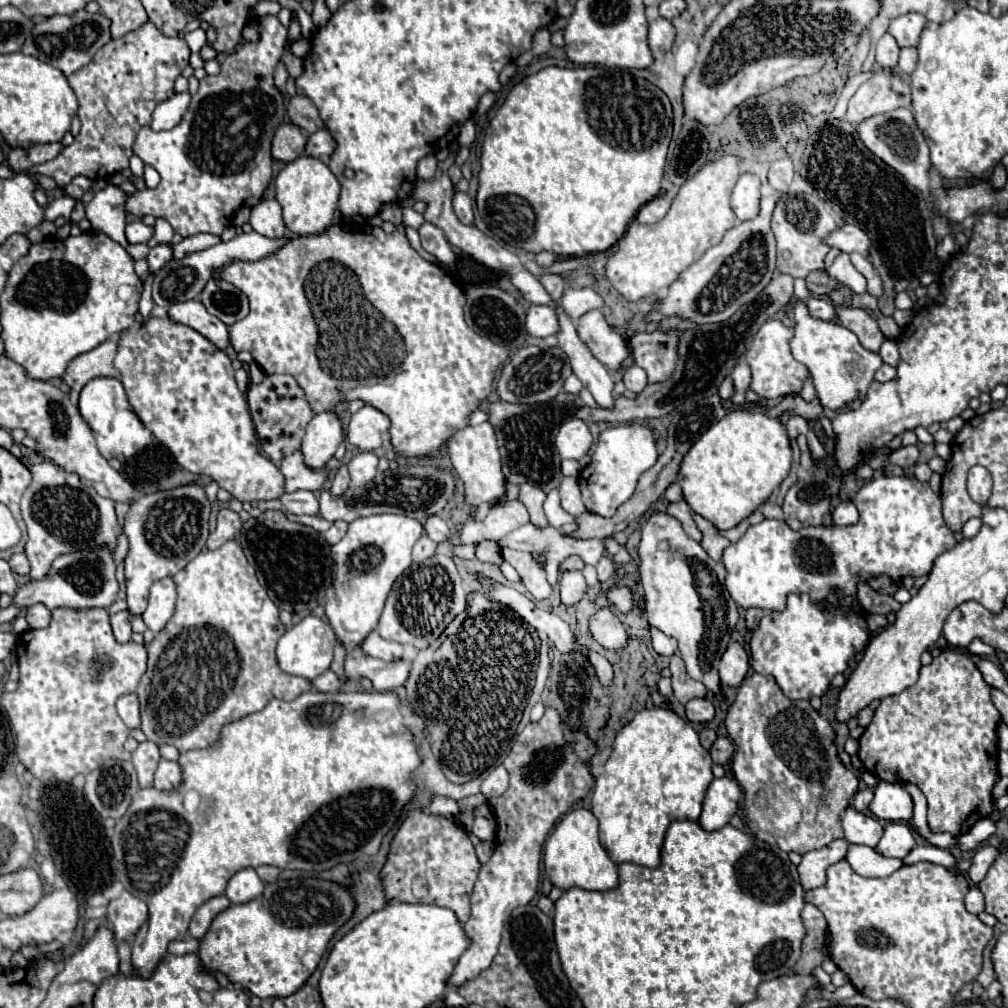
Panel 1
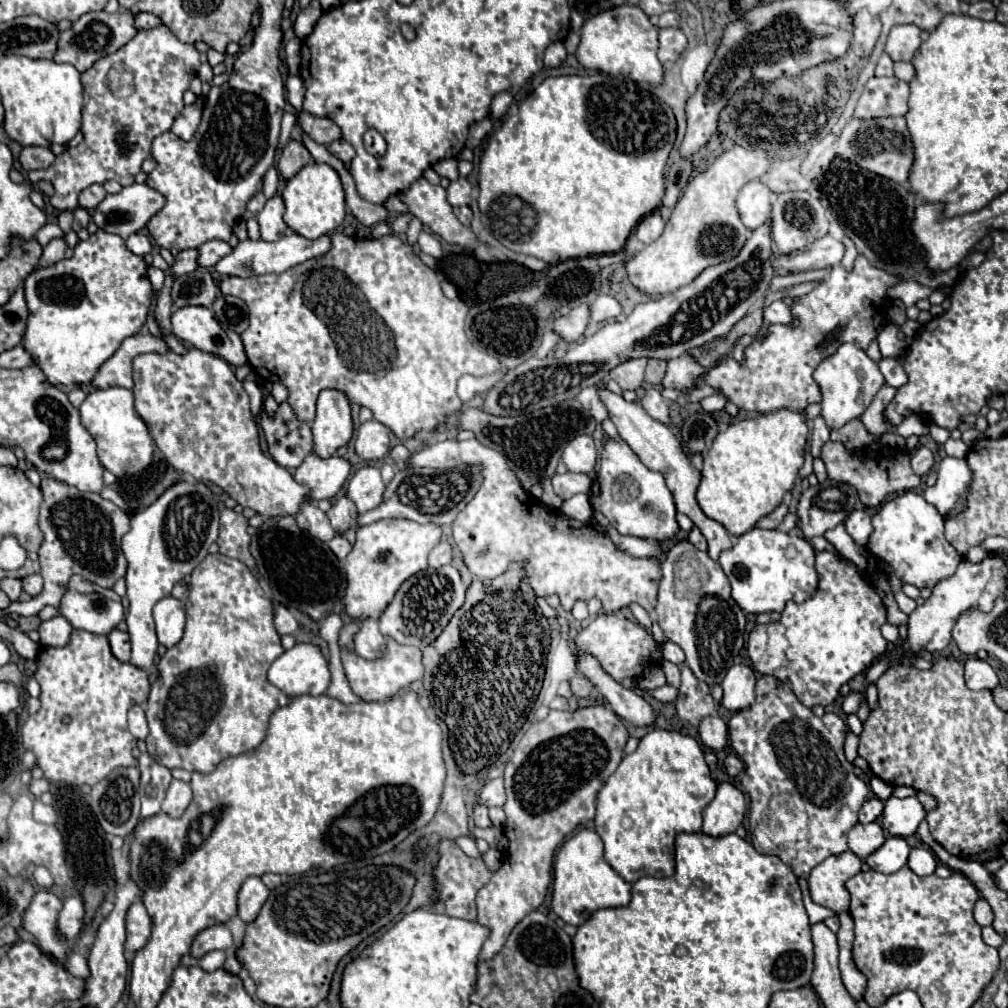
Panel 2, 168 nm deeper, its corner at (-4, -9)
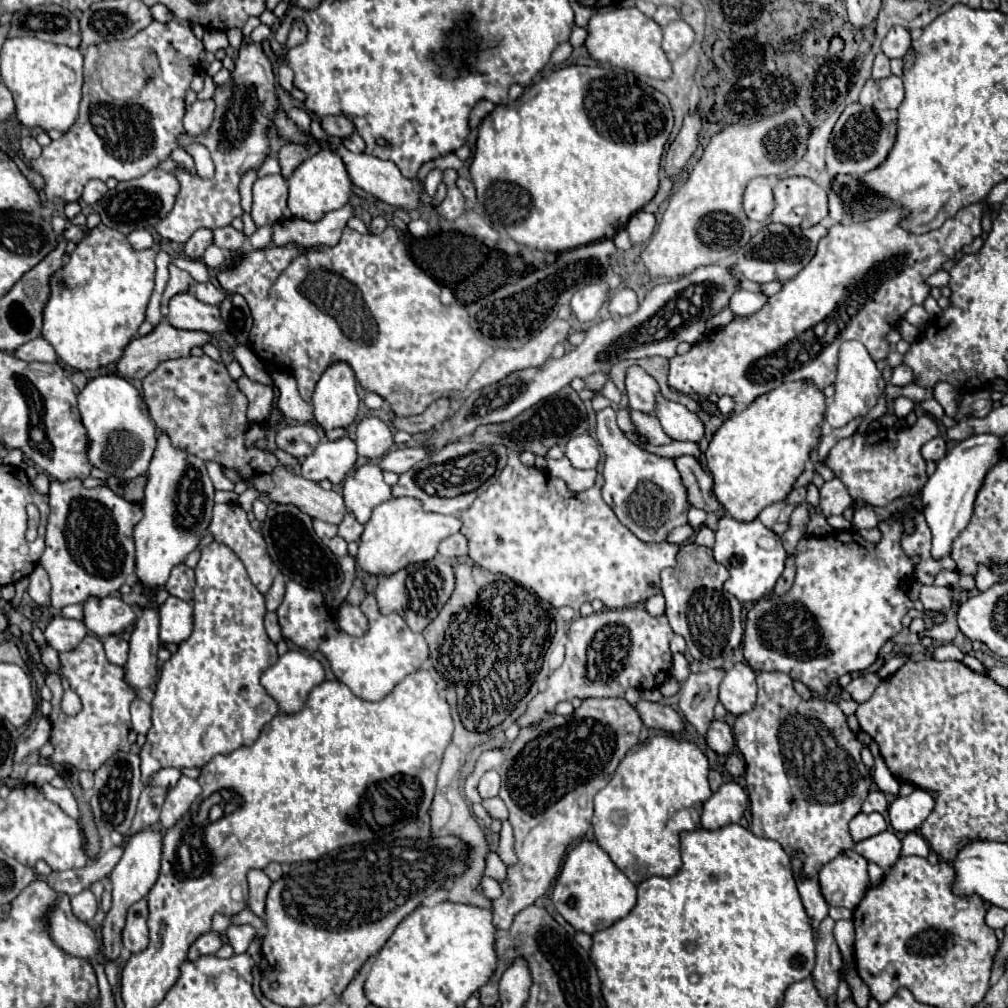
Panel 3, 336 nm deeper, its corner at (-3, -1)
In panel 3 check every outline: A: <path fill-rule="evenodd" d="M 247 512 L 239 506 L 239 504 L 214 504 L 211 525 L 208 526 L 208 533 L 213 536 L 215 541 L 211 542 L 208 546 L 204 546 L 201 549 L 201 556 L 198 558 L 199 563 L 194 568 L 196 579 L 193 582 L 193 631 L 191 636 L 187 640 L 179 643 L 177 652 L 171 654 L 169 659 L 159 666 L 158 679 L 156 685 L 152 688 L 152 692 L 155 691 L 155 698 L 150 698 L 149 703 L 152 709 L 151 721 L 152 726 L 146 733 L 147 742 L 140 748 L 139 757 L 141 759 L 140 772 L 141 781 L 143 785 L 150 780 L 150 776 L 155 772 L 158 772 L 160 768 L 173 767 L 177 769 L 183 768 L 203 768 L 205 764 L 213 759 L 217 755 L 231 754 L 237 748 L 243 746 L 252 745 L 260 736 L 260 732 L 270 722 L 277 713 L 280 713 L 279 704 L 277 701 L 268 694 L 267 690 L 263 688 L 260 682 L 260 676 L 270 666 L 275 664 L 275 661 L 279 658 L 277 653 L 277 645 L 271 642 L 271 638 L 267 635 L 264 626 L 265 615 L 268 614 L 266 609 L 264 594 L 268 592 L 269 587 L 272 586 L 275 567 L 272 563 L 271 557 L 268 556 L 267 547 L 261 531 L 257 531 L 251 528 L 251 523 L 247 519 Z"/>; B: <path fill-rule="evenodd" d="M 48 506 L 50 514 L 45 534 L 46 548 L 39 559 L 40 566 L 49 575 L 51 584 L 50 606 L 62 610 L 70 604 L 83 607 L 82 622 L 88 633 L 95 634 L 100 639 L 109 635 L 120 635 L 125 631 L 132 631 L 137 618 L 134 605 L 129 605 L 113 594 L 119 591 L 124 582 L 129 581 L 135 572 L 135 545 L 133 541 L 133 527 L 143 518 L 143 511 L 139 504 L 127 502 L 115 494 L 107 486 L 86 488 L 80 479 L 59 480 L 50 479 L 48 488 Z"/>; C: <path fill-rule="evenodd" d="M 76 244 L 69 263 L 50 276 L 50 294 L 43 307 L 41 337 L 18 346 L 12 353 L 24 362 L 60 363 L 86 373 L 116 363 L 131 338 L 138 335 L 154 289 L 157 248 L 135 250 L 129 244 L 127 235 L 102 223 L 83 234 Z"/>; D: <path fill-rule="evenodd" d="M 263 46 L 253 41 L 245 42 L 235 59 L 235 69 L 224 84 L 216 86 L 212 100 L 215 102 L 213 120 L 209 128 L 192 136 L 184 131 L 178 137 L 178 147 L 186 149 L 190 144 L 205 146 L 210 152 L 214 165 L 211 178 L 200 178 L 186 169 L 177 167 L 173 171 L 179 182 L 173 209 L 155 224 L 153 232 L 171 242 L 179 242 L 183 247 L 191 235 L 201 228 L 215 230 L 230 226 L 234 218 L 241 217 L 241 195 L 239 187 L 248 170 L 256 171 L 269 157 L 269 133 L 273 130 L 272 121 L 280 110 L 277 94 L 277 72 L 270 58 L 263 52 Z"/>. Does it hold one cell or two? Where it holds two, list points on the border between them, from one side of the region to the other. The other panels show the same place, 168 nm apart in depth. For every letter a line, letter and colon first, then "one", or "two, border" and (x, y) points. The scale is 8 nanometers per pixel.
A: two, border (215, 541), (224, 543), (238, 557), (244, 565), (250, 582), (263, 595)
B: two, border (112, 595), (109, 594), (102, 597), (91, 595), (81, 604)
C: two, border (41, 337), (52, 347), (58, 362)
D: one

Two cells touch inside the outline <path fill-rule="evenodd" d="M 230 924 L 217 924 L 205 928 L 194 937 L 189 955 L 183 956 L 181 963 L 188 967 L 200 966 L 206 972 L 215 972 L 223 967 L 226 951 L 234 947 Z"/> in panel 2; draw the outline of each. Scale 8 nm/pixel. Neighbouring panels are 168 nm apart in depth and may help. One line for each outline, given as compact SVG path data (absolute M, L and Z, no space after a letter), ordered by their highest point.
M217 924L202 930L194 937L189 956L200 959L214 950L231 950L235 942L232 942L232 934L228 930L230 927L230 924Z
M214 950L208 952L203 958L197 959L192 956L186 955L182 957L181 963L188 967L200 966L206 972L215 972L220 967L223 967L227 958L226 951Z

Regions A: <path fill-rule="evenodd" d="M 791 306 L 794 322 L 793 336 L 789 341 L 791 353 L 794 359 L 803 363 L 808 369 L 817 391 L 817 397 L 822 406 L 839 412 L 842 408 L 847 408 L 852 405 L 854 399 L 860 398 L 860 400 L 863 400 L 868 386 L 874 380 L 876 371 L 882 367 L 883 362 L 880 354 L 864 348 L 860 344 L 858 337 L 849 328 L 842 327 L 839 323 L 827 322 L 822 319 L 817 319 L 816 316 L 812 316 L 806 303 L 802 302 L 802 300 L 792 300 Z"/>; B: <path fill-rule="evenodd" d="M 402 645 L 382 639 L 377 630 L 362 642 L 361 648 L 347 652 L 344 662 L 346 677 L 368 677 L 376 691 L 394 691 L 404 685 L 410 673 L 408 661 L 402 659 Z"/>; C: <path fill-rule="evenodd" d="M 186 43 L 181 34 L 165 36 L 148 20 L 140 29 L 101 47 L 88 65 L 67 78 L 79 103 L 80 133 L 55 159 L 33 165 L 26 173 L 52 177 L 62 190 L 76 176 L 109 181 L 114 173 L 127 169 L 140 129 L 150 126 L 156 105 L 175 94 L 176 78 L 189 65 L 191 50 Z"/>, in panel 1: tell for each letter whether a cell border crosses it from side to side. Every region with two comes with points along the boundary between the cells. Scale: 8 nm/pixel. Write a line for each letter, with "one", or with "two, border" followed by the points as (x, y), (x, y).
A: one
B: two, border (360, 648), (372, 657), (386, 661), (397, 661)
C: one

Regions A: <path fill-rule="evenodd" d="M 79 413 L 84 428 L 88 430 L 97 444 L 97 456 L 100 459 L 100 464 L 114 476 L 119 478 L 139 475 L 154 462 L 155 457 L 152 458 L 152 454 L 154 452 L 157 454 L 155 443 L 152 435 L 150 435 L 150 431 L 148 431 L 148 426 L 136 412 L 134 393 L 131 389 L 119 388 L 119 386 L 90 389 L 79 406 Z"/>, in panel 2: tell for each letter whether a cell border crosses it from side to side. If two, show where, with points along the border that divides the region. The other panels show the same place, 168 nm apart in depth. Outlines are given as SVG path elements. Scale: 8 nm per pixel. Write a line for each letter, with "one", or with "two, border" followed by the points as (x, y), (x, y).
A: one

